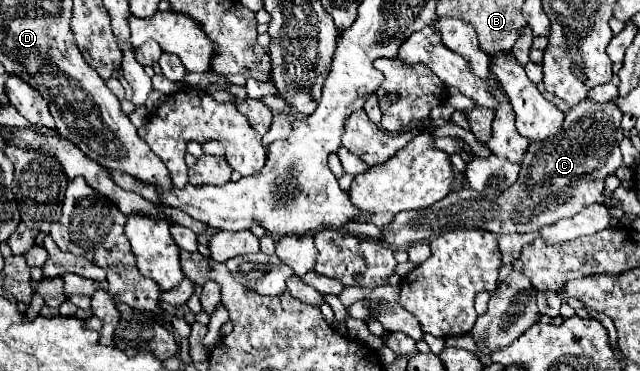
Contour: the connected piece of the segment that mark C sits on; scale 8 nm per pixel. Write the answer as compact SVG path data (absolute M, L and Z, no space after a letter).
M582 100L578 102L568 114L562 124L562 130L554 136L548 138L546 142L532 142L526 150L526 156L522 158L522 170L518 176L518 182L510 186L510 190L502 192L500 196L486 196L478 194L472 188L460 188L450 192L442 202L436 202L434 206L426 210L414 210L414 212L402 212L396 214L394 222L390 228L384 230L384 242L394 246L394 248L404 248L416 242L432 242L438 236L442 236L446 230L454 228L476 228L476 230L488 230L494 236L506 236L506 234L524 234L524 232L536 232L542 226L550 226L550 222L556 222L560 218L574 216L582 208L590 204L602 204L600 196L600 182L608 176L614 174L622 166L622 154L620 154L620 142L624 138L622 128L620 128L622 112L618 110L616 102L592 102L592 100Z

